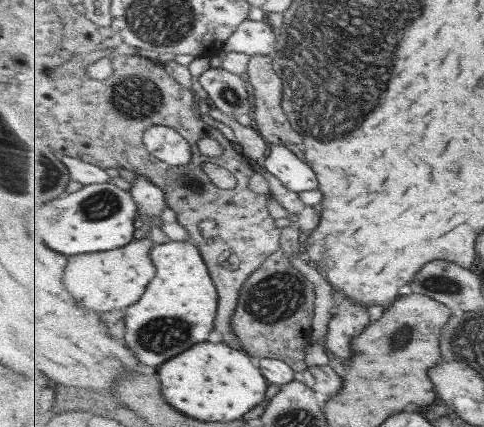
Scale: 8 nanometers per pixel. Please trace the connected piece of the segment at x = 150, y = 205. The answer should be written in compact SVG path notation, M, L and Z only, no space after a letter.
M136 175L131 183L130 191L135 197L136 205L140 212L147 218L150 216L162 216L162 212L168 208L165 192L150 180L148 176Z

